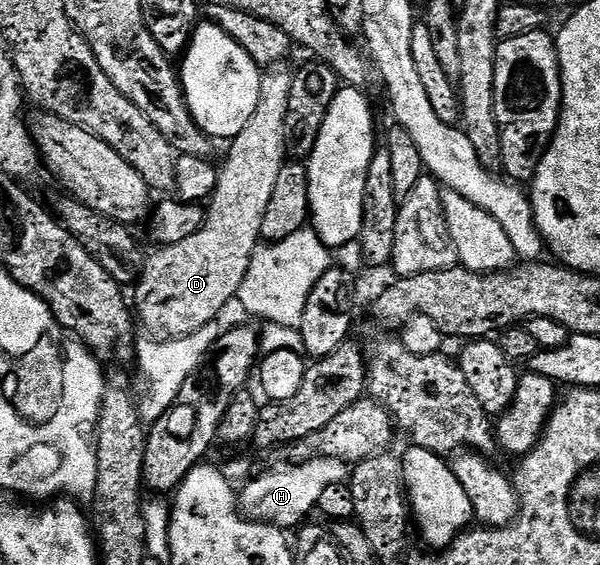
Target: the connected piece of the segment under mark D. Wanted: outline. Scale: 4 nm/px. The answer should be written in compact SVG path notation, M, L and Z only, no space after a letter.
M276 66L262 73L257 110L253 110L253 118L245 122L245 130L241 130L241 134L230 141L227 161L221 164L219 181L205 208L203 227L197 230L197 234L185 238L185 242L164 244L158 249L160 252L152 256L150 253L146 257L143 273L133 288L133 312L142 331L143 328L147 331L144 333L168 340L184 339L218 321L227 303L236 299L250 259L261 244L261 222L265 218L265 210L269 210L273 186L277 186L277 174L281 174L281 166L285 163L286 156L283 155L289 152L289 130L285 126L285 114L289 108L292 79L292 69L287 69L287 66Z

